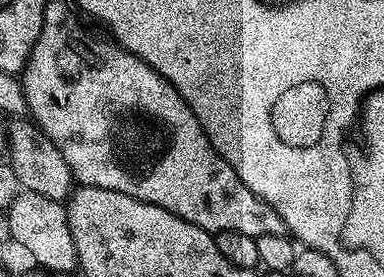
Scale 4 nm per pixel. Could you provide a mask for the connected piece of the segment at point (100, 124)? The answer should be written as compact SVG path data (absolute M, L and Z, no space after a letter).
M119 45L119 52L127 51L127 56L117 56L117 64L115 64L115 74L113 74L113 60L109 62L109 70L111 74L105 76L101 74L101 78L105 80L105 84L91 88L89 94L85 94L79 88L85 86L67 86L61 84L59 76L53 76L53 70L57 72L55 66L47 64L41 60L41 54L37 48L37 52L31 52L27 58L21 71L21 85L23 87L23 99L27 102L27 109L30 117L33 119L35 126L43 131L45 137L52 141L64 157L65 164L71 169L72 179L81 186L96 186L97 188L109 188L113 192L125 192L125 196L133 196L142 202L149 204L157 204L161 208L165 208L169 212L173 212L177 216L181 216L181 220L189 220L189 224L197 224L197 228L218 232L221 230L232 230L233 232L245 233L249 237L260 238L262 234L287 234L287 225L281 220L281 216L277 216L277 212L273 212L273 208L267 202L262 202L248 186L243 183L241 176L237 176L237 172L233 172L233 168L221 157L217 151L211 147L209 136L205 136L205 132L201 128L201 124L197 120L197 116L189 108L189 104L177 92L177 88L173 88L173 84L169 84L169 80L165 80L157 73L149 64L145 64L145 60L141 60L133 52L129 52L124 46Z

